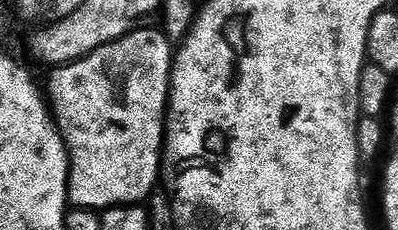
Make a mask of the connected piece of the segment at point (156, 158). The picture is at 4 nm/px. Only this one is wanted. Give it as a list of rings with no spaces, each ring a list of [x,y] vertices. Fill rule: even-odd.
[[[135,28],[117,41],[102,45],[79,60],[53,68],[49,72],[52,74],[48,77],[48,89],[46,85],[46,100],[56,119],[56,126],[60,128],[60,133],[64,137],[64,145],[68,149],[68,199],[75,208],[103,211],[117,205],[134,205],[143,202],[157,188],[156,180],[162,177],[162,150],[164,148],[168,95],[172,80],[174,45],[159,28],[148,28]]]

